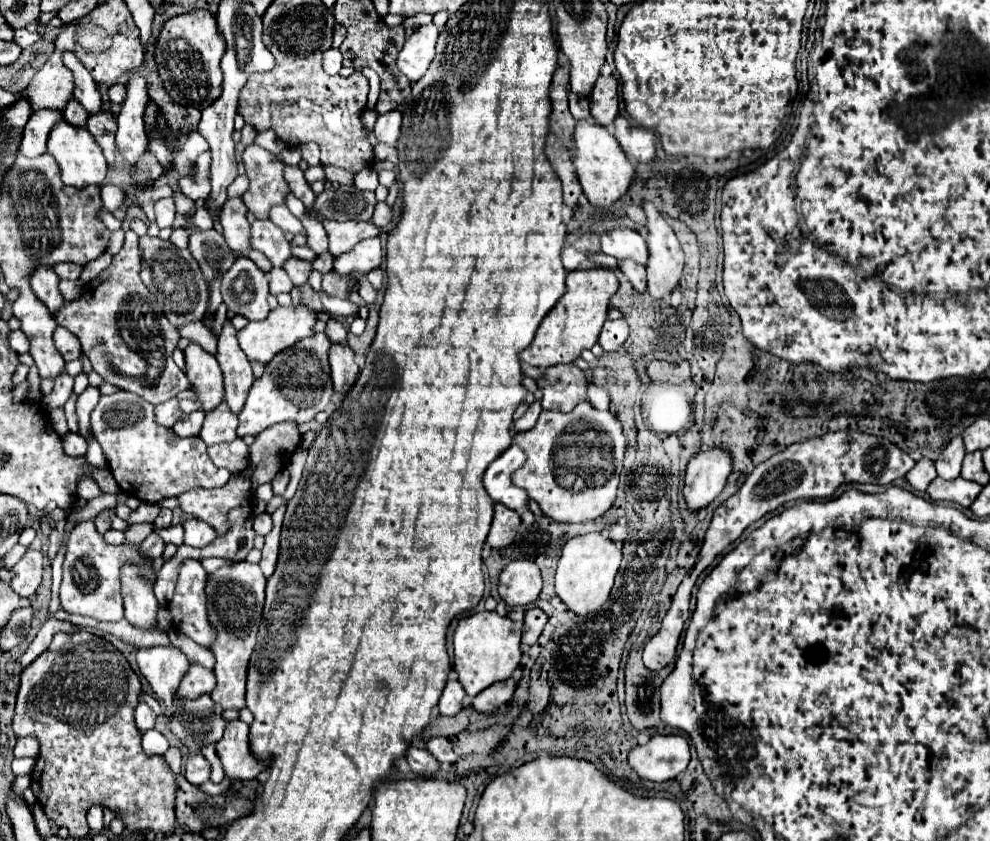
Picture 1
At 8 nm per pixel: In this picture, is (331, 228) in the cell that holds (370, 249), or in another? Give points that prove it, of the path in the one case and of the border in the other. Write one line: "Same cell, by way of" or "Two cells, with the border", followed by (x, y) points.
Two cells, with the border (336, 257), (339, 257), (340, 255), (342, 255), (342, 253), (351, 251), (355, 246), (357, 246), (358, 243), (361, 243), (363, 240), (380, 236)

